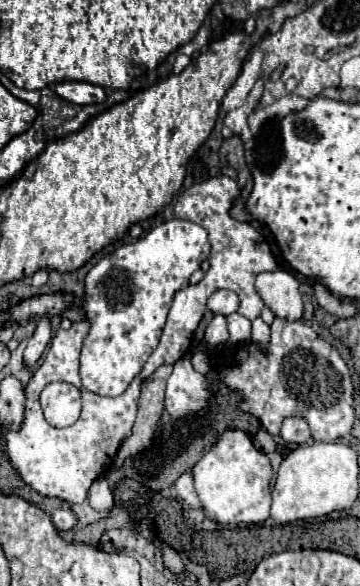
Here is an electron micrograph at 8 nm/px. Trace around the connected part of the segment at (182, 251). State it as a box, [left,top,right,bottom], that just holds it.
[81,219,209,397]

